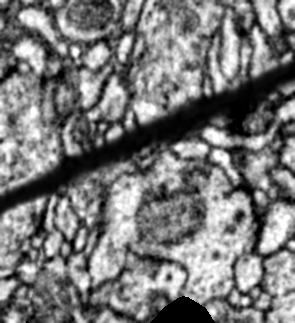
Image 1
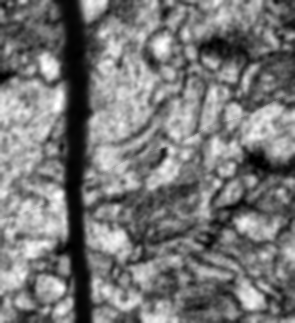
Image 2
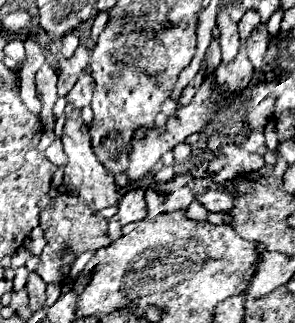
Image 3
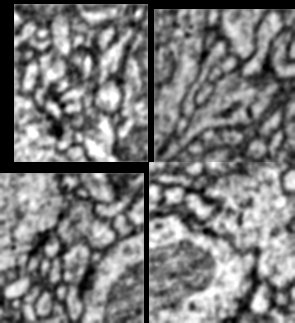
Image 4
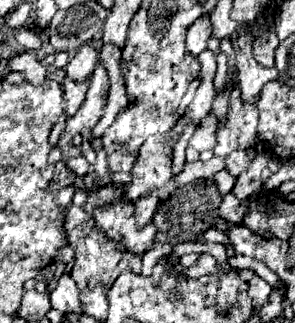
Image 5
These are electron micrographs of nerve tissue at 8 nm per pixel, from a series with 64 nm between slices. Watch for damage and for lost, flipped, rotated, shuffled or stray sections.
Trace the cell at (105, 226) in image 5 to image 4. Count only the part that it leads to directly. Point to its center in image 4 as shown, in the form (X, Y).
(100, 139)

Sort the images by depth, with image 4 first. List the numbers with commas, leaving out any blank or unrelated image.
4, 3, 1, 5, 2

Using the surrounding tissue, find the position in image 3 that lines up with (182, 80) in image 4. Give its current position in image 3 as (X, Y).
(171, 79)

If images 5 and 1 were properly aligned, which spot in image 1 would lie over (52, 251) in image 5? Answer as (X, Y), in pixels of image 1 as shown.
(39, 206)

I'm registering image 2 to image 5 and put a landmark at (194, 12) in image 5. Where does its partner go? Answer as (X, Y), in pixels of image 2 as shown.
(163, 22)

